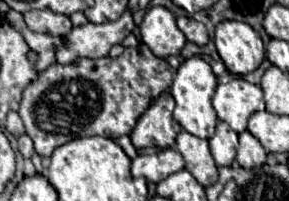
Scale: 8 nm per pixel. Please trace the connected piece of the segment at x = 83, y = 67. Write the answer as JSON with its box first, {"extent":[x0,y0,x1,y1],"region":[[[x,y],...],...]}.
{"extent":[19,43,175,157],"region":[[[143,43],[125,49],[115,59],[79,59],[75,65],[53,63],[23,91],[19,115],[35,143],[35,151],[41,157],[49,157],[53,149],[73,139],[91,135],[117,139],[129,135],[149,103],[169,89],[173,75],[175,69],[155,57]]]}

